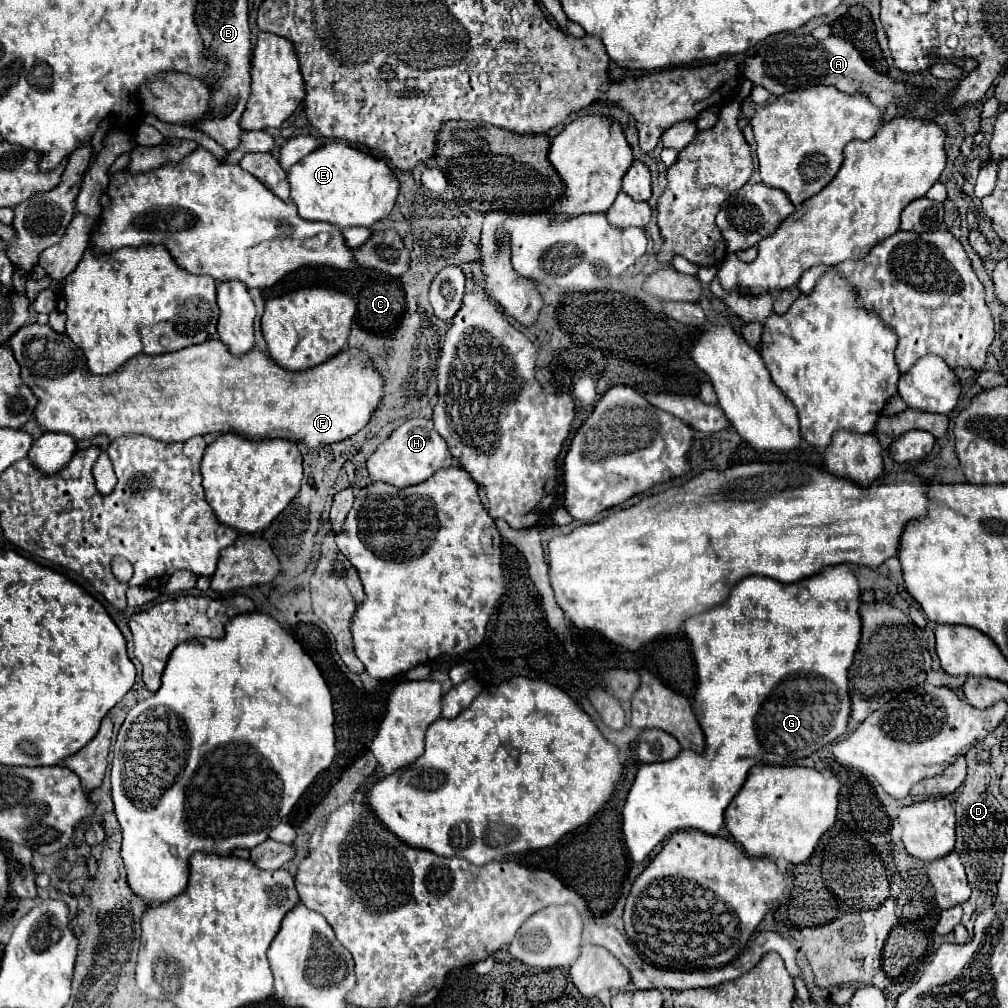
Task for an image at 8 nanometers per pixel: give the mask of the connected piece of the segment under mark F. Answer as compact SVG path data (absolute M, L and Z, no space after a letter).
M39 314L39 324L21 326L11 336L9 346L21 366L23 382L39 398L35 418L41 428L71 434L77 442L99 434L105 434L111 440L117 440L119 436L145 434L153 440L185 442L193 436L225 434L231 430L245 438L287 438L291 442L301 440L309 448L321 448L343 442L367 426L385 394L383 376L369 362L357 360L351 348L341 350L337 356L315 368L291 372L281 368L257 348L243 356L235 356L217 338L211 338L205 344L187 346L179 352L159 356L139 354L115 372L95 376L87 370L83 352L65 334L57 334L49 326L41 326L47 324L47 318L47 314Z

